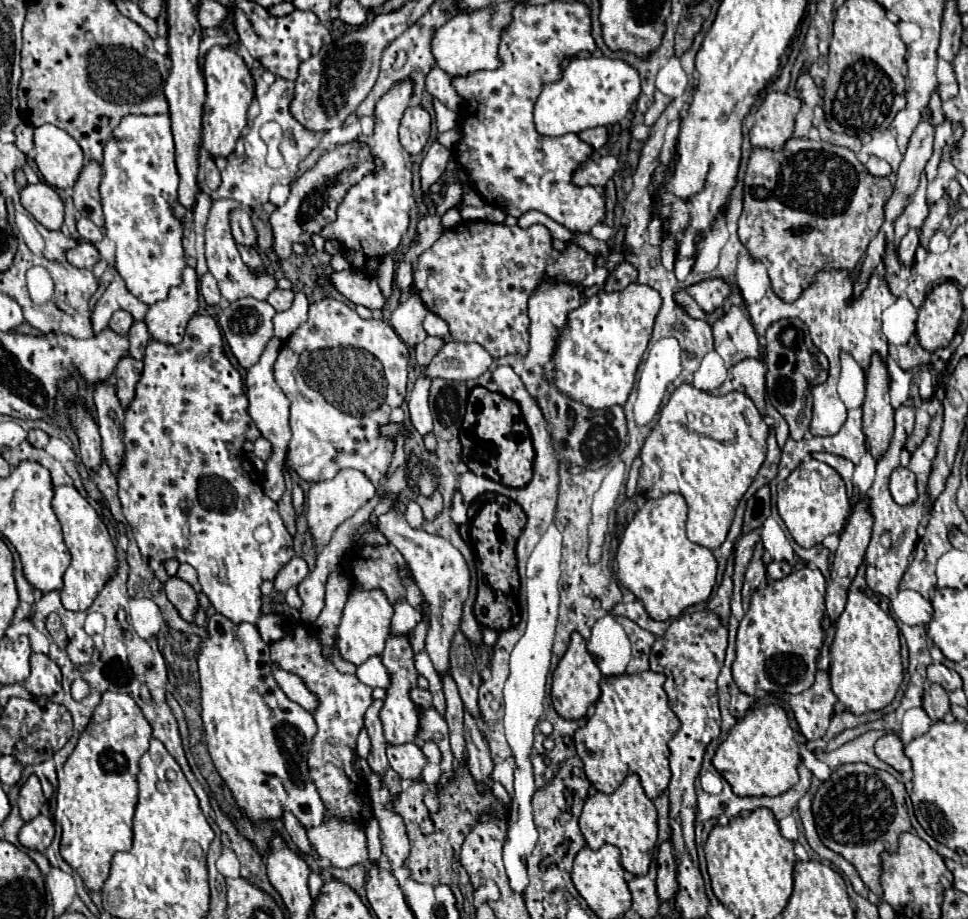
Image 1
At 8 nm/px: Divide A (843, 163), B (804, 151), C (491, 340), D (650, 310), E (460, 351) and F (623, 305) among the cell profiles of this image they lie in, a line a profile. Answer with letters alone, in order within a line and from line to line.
A B
C
D F
E

